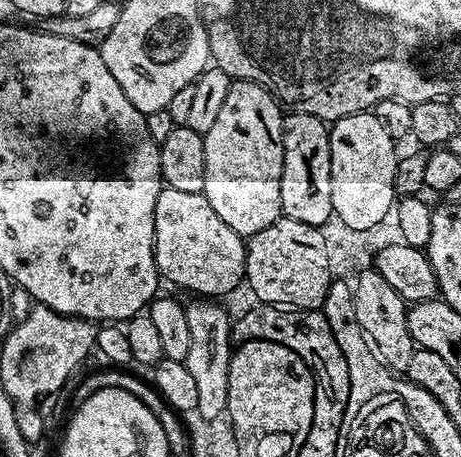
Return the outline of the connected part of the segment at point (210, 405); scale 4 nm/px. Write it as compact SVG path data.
M195 299L192 305L186 306L187 318L189 319L189 355L186 364L189 367L189 375L193 375L193 384L197 386L197 413L205 419L215 419L224 416L227 411L229 399L229 363L233 352L231 339L232 318L227 317L225 310L211 299Z

